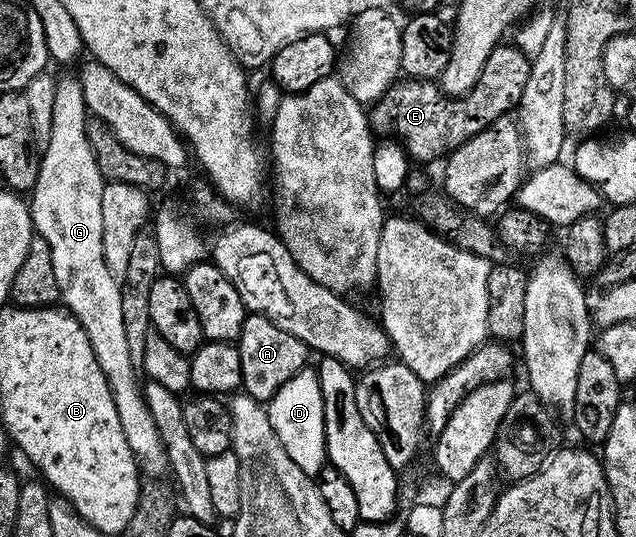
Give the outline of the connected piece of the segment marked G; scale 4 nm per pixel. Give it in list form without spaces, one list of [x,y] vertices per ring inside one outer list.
[[[76,75],[60,77],[55,86],[55,102],[52,103],[51,138],[43,145],[39,156],[41,165],[37,181],[28,201],[33,216],[36,235],[51,246],[51,263],[55,270],[55,282],[59,282],[60,303],[83,326],[95,350],[99,370],[107,378],[111,398],[115,402],[115,414],[119,414],[119,426],[123,426],[123,438],[131,446],[142,473],[157,478],[169,466],[169,459],[147,410],[142,387],[137,384],[138,365],[131,362],[127,350],[127,333],[123,326],[123,298],[118,277],[107,270],[103,258],[103,190],[106,179],[95,162],[93,147],[87,131],[87,109],[83,102],[83,86]]]

